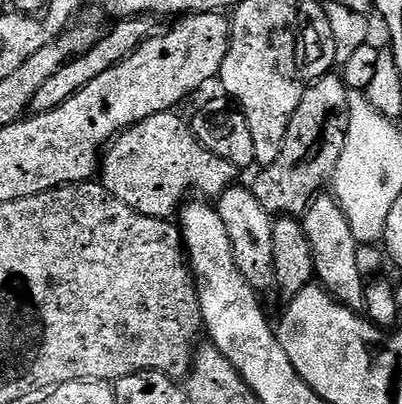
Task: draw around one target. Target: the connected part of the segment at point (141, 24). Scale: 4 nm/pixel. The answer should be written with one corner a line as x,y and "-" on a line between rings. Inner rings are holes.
133,16
131,18
120,18
115,21
116,24
112,29
105,31
92,49
86,54
76,56
67,64
62,65
58,70
58,74
54,74
54,78
49,78
38,90
38,94
34,94
32,99
31,111
49,112
58,106
62,106
62,102
66,102
74,94
78,94
78,90
82,90
90,82
94,82
94,78
98,78
98,74
106,74
106,70
110,70
114,66
118,66
123,60
130,55
131,52
141,42
153,35
153,21
142,16

